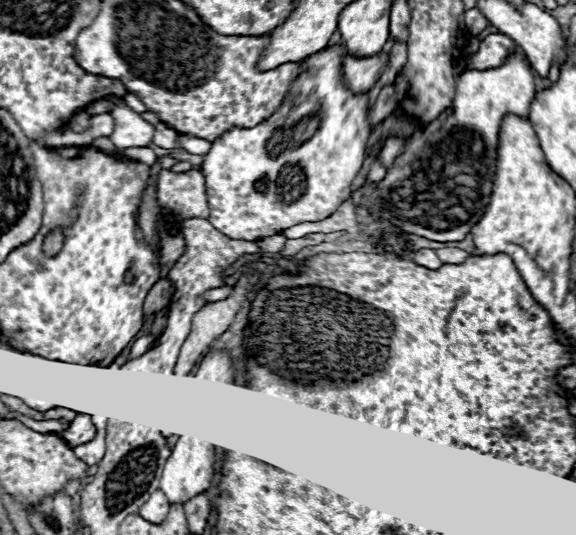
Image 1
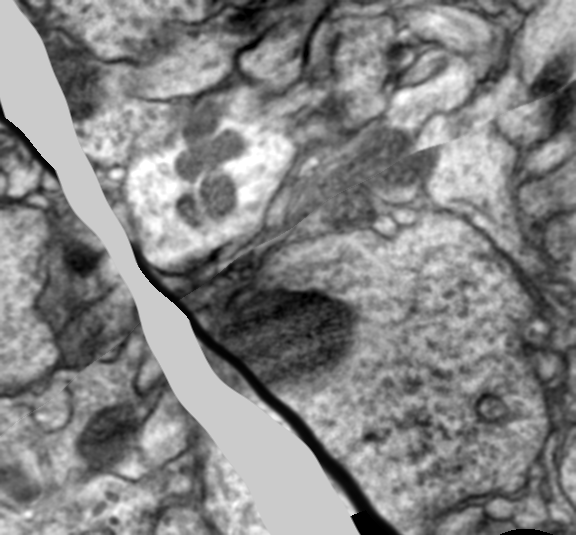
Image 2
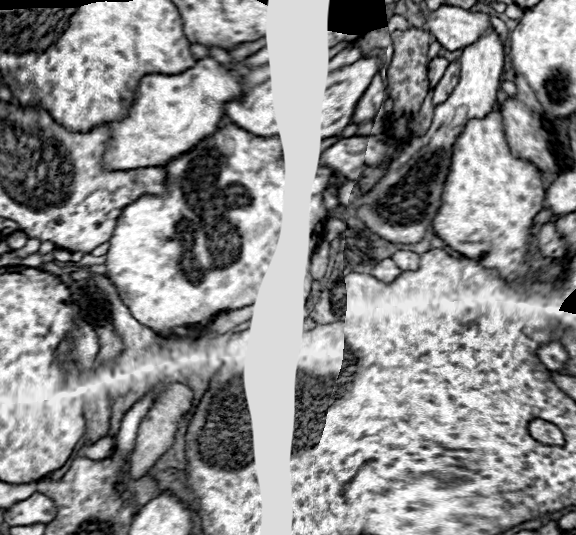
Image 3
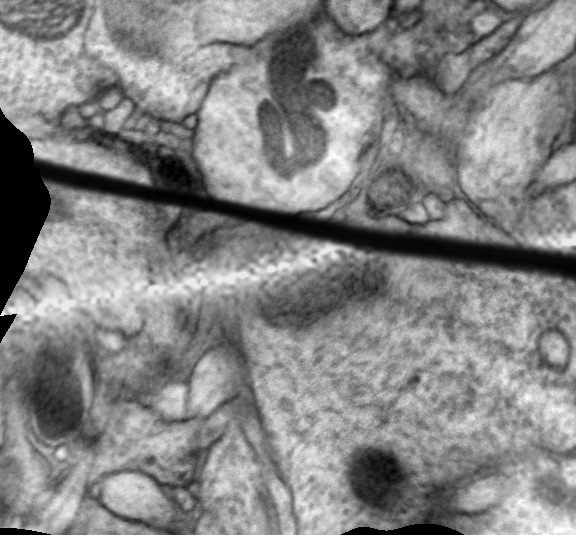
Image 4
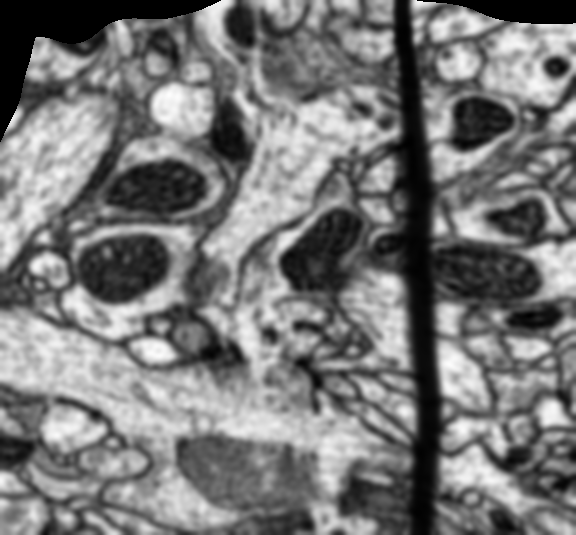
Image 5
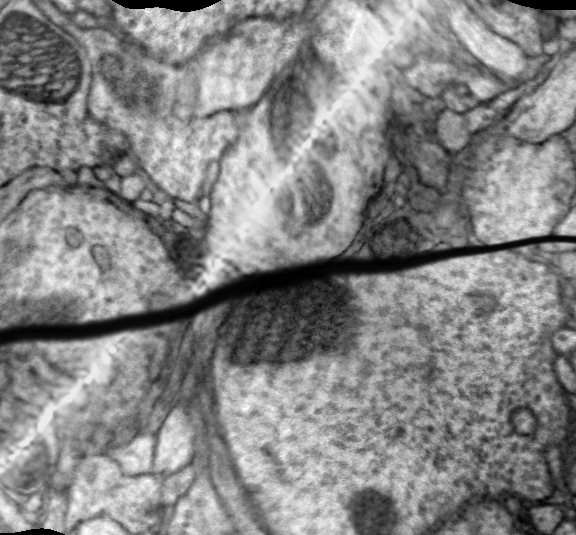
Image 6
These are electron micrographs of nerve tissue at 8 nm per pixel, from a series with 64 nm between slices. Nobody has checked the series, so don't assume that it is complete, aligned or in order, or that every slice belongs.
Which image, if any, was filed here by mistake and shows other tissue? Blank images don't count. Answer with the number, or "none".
5

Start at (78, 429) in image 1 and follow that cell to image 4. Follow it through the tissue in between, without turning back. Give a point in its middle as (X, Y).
(126, 316)

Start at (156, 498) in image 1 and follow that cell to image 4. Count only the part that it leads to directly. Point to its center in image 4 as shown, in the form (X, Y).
(173, 403)

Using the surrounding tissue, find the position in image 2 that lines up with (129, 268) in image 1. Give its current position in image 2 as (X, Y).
(35, 306)

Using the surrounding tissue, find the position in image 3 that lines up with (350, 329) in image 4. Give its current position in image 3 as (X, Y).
(302, 460)

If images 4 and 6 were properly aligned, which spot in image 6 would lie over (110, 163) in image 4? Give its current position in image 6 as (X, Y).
(128, 227)

